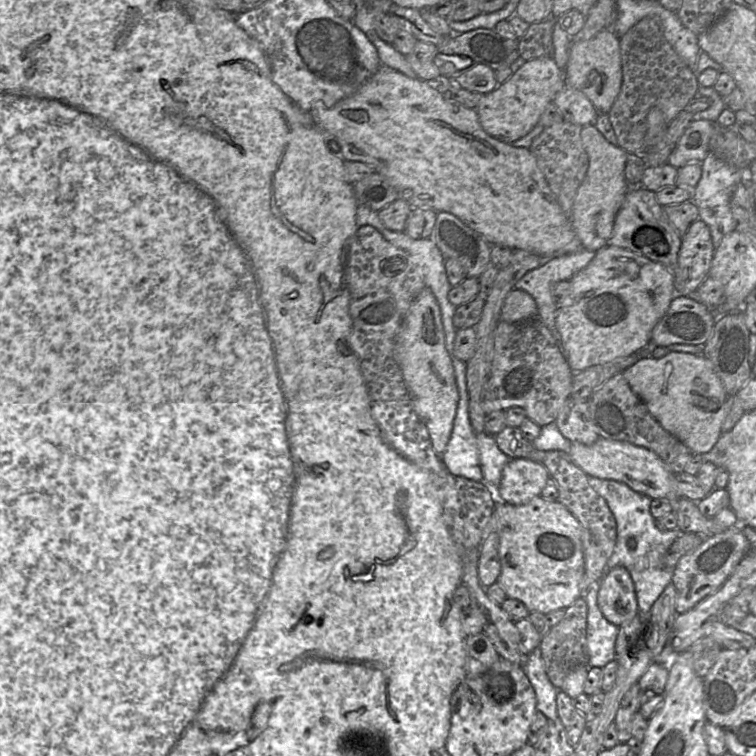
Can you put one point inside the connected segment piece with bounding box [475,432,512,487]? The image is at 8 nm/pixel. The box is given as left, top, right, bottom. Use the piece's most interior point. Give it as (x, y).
(492, 460)

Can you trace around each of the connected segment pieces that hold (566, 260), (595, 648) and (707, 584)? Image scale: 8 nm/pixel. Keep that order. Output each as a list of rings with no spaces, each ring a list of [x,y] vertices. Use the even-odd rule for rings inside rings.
[[[581,249],[549,259],[544,265],[527,272],[514,286],[529,293],[536,301],[538,317],[556,334],[557,307],[551,295],[551,286],[571,278],[586,267],[596,252]]]
[[[595,581],[581,598],[584,598],[587,604],[588,666],[603,668],[610,661],[617,660],[615,642],[620,628],[610,623],[598,607],[600,585],[601,581]]]
[[[737,521],[736,525],[727,528],[723,532],[706,537],[699,547],[680,558],[673,568],[671,581],[677,591],[676,613],[687,612],[703,598],[717,591],[746,555],[750,545]]]

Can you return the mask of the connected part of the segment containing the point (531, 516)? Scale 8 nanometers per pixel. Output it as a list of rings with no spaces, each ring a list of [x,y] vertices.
[[[536,496],[524,505],[506,502],[495,505],[499,533],[501,573],[497,583],[508,598],[521,601],[530,612],[544,615],[566,609],[581,597],[580,583],[584,575],[582,528],[576,517],[558,500]]]

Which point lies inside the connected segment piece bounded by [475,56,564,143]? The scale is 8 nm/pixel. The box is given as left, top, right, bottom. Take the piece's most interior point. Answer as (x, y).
(509, 112)

